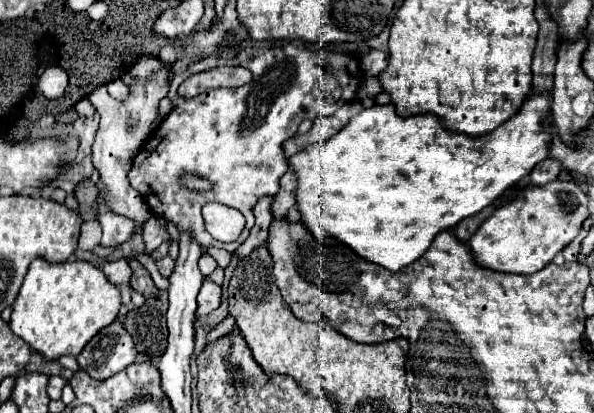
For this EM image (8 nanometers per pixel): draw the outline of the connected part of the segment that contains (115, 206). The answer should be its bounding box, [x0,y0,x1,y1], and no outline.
[89,57,169,227]

